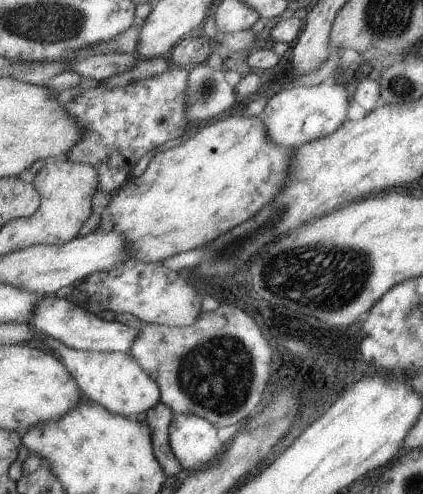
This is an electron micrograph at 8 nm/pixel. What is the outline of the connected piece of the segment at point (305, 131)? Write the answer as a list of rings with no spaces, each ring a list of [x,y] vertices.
[[[336,84],[299,86],[274,95],[259,116],[267,131],[268,139],[276,144],[296,148],[313,139],[335,133],[336,129],[339,129],[347,120],[346,116],[351,104],[345,88]]]

